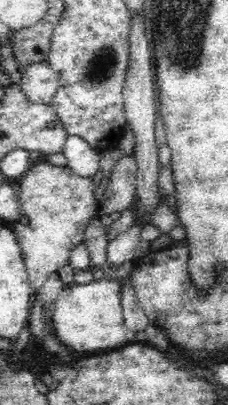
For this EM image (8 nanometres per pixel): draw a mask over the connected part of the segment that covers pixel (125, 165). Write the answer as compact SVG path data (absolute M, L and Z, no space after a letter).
M125 156L115 164L109 188L103 200L99 200L99 216L109 216L113 212L123 212L135 202L139 164L135 156Z

